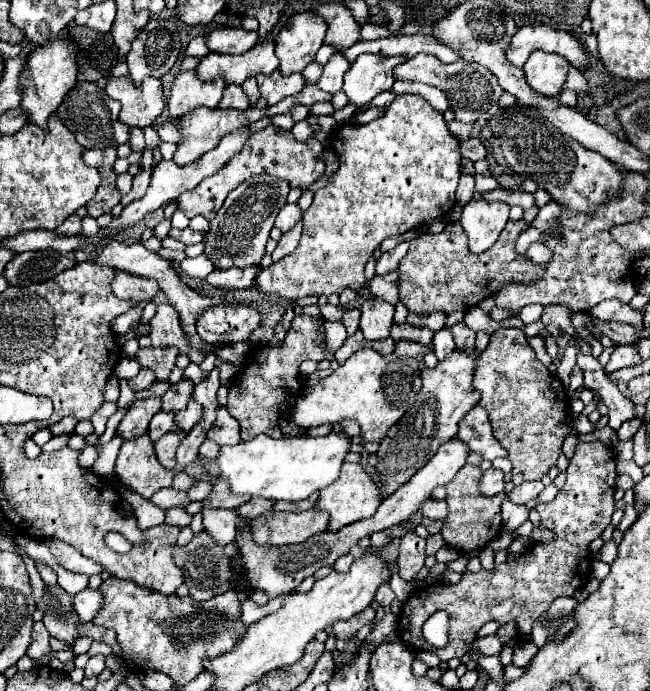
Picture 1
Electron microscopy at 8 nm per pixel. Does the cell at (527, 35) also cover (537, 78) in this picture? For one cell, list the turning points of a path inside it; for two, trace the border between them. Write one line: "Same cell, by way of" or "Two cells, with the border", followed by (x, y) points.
Two cells, with the border (523, 67), (528, 61), (530, 54), (535, 51), (559, 54), (567, 58), (573, 67)

